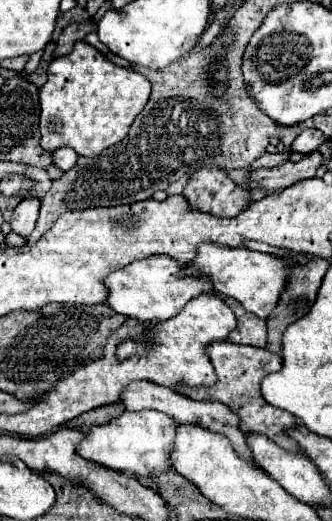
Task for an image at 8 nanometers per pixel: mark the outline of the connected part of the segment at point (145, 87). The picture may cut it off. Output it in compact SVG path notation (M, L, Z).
M80 40L76 42L74 50L68 56L54 58L48 68L48 80L40 88L40 132L42 142L40 146L48 152L56 148L70 146L80 156L98 156L102 150L118 144L130 130L134 118L142 112L150 98L150 82L146 76L138 74L132 68L122 68L110 62L104 54L100 54L94 46Z

